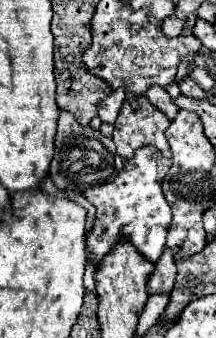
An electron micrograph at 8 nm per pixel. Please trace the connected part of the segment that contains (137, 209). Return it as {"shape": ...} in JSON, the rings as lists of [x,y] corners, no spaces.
{"shape":[[[144,145],[136,149],[134,157],[124,163],[124,169],[106,185],[90,187],[90,203],[96,207],[96,223],[86,239],[86,249],[98,265],[104,253],[108,253],[120,237],[128,237],[148,261],[156,263],[166,245],[166,235],[170,227],[170,207],[162,195],[162,181],[172,165],[172,159],[162,157],[154,145]]]}

